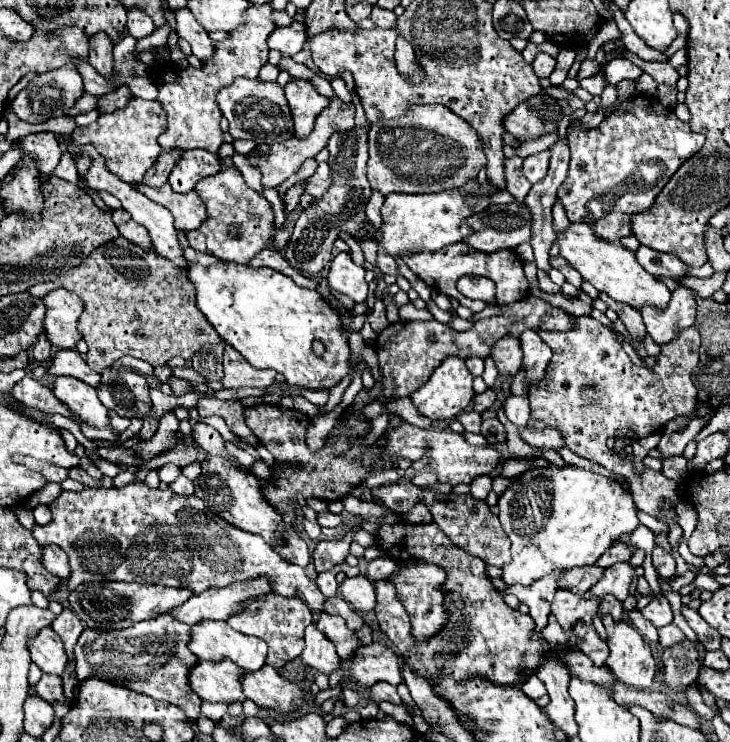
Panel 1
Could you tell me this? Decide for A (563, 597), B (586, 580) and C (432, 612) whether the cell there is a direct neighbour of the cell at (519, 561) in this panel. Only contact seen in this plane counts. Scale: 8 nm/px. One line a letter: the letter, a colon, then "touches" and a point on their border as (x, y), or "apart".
A: apart
B: touches (578, 567)
C: apart

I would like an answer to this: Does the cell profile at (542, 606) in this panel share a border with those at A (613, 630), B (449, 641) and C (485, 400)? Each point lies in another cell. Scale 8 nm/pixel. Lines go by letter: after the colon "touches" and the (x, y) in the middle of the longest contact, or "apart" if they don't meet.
A: apart
B: touches (533, 621)
C: apart

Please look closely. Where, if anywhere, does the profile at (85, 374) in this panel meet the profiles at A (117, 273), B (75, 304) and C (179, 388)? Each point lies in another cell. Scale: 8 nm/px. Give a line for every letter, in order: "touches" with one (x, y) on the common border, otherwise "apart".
A: touches (89, 366)
B: touches (67, 349)
C: apart

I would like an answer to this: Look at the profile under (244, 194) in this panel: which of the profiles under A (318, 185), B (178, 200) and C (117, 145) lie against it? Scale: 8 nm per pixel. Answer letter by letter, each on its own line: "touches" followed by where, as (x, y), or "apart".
A: apart
B: touches (206, 211)
C: apart

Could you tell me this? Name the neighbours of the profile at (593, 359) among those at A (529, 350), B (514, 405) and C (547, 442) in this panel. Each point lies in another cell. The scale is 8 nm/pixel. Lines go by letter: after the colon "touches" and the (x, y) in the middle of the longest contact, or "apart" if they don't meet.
A: touches (549, 361)
B: touches (530, 410)
C: touches (550, 427)

